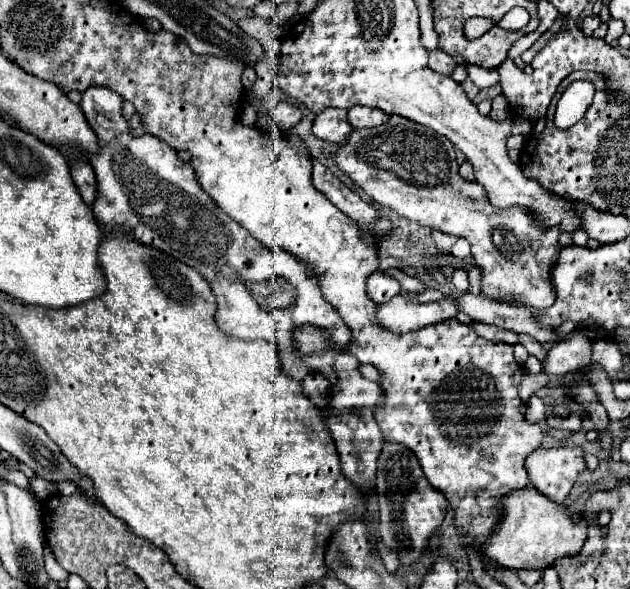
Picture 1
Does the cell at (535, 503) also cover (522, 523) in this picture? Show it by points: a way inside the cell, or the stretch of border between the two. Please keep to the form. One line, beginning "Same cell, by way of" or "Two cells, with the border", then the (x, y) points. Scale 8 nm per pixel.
Same cell, by way of (534, 514)

